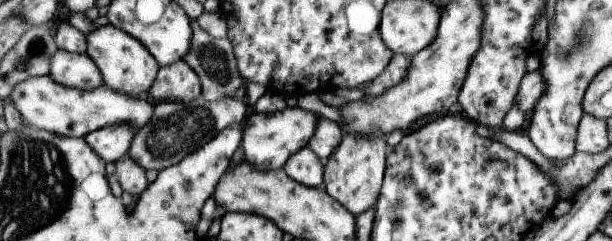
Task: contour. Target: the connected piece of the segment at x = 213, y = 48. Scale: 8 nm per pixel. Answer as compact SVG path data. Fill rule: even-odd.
M196 20L192 22L192 42L190 50L184 56L184 60L190 68L198 75L201 82L201 96L208 101L220 100L220 98L246 99L247 82L242 78L237 67L236 56L233 46L228 38L215 38L208 31L204 30Z

